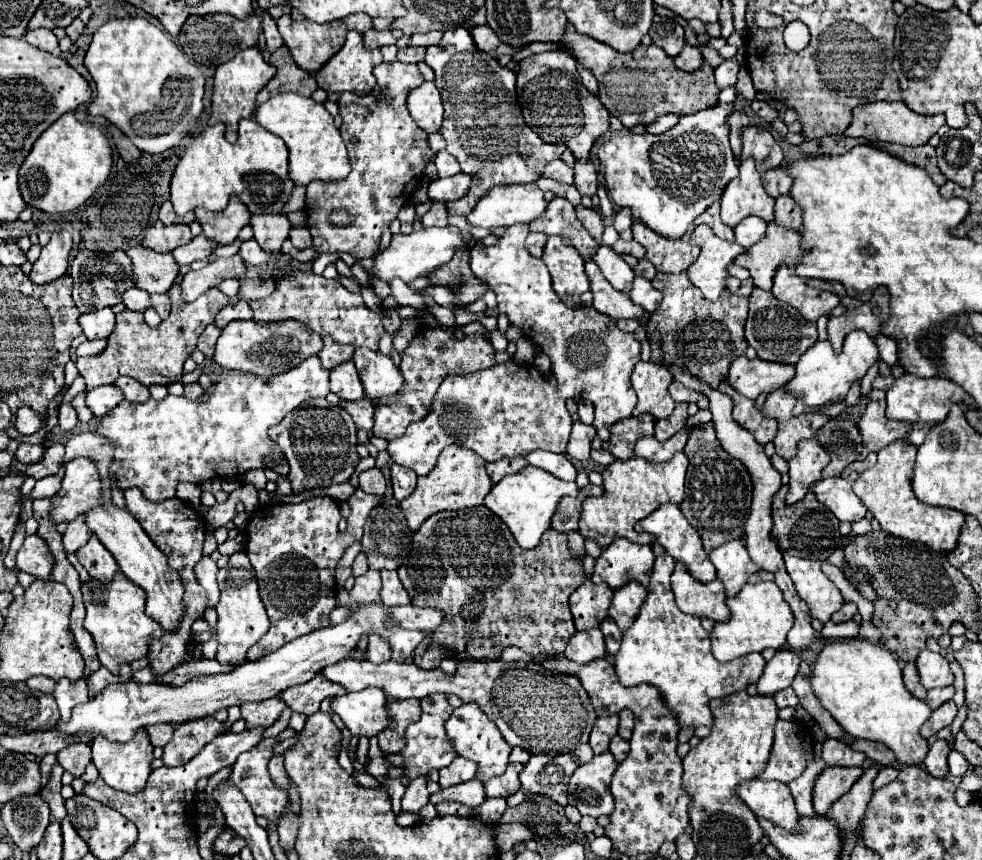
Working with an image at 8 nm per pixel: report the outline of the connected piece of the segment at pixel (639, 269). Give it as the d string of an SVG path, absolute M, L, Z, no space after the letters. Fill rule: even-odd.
M641 259L639 261L639 265L633 269L635 271L635 275L643 275L643 277L647 277L647 279L653 279L655 277L655 267L653 267L653 263L649 261L649 259Z

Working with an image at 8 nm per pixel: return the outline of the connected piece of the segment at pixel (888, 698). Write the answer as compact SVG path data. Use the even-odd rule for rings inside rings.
M843 639L825 645L813 667L811 685L821 705L835 717L845 733L855 739L887 745L899 765L923 763L929 743L919 735L919 729L929 719L931 709L905 689L901 667L891 651L863 639Z

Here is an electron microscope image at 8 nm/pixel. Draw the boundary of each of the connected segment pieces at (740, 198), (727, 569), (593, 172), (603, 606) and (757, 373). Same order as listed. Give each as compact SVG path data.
M745 159L739 165L737 179L727 183L721 195L721 219L725 225L735 227L741 219L757 215L767 223L773 221L775 199L765 193L761 185L761 173L757 173L755 161Z
M735 539L713 549L709 559L717 569L717 577L725 585L727 597L735 597L747 583L749 575L759 571L759 567L747 555L743 539Z
M575 161L575 187L581 195L595 195L597 193L597 169L593 161Z
M589 579L581 583L569 599L577 631L599 627L599 623L607 617L611 597L613 589L609 589L609 585L595 585Z
M743 355L731 363L727 381L741 395L757 399L757 395L761 393L771 393L775 389L785 387L785 383L789 383L793 375L795 375L793 365L771 363L763 359L747 359Z

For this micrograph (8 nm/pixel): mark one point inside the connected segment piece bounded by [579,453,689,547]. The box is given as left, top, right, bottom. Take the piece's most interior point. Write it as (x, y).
(633, 489)

